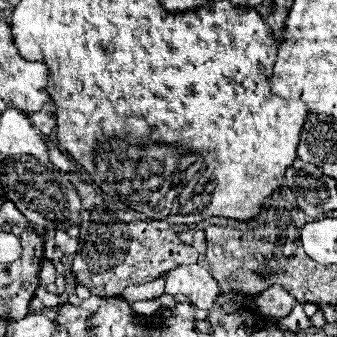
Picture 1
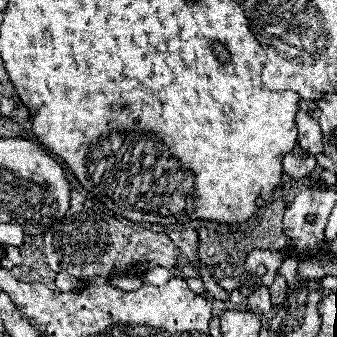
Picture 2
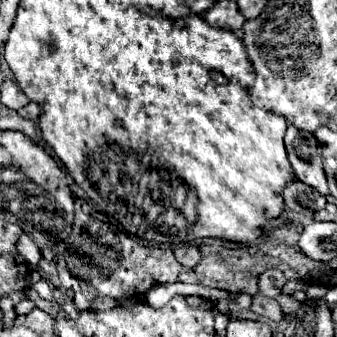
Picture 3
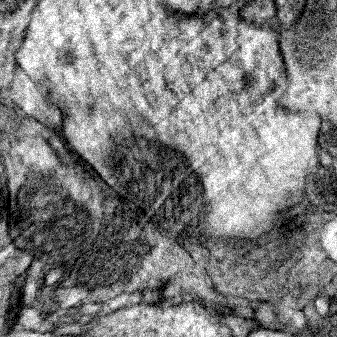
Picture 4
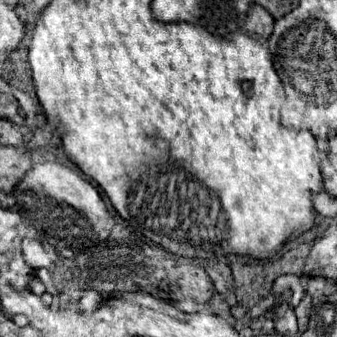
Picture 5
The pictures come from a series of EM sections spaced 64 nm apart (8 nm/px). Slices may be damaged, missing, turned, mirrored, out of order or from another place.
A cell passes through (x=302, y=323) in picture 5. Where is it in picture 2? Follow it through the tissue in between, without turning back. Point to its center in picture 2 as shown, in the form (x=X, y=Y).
(x=277, y=291)

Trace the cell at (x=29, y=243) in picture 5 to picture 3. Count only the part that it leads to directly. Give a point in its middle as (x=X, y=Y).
(x=29, y=250)

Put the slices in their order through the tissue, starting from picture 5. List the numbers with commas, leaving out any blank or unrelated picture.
5, 2, 3, 4, 1

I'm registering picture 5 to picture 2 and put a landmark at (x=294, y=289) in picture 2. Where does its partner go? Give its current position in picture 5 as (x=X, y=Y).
(x=320, y=310)

